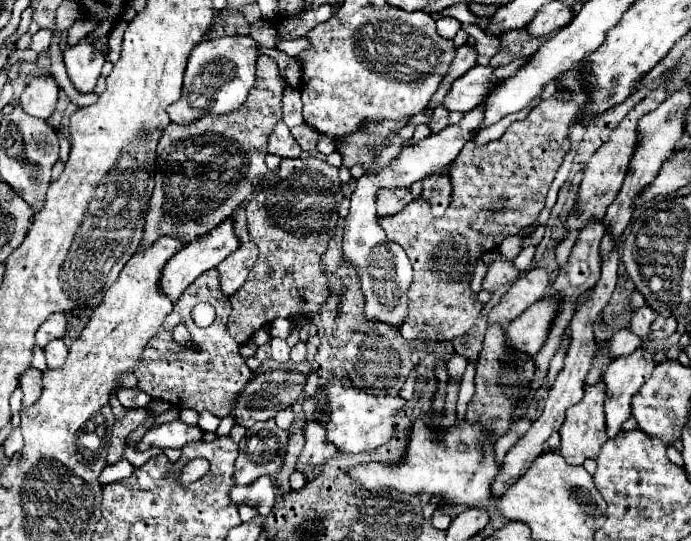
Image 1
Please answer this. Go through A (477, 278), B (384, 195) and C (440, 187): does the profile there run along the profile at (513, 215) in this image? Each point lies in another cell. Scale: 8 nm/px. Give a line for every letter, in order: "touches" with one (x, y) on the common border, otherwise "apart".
A: touches (471, 275)
B: touches (400, 209)
C: touches (429, 206)

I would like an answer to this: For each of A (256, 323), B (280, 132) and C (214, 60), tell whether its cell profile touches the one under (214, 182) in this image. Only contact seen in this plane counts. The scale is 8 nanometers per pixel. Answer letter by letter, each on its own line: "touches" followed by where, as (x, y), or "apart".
A: touches (252, 194)
B: touches (270, 135)
C: touches (228, 111)

